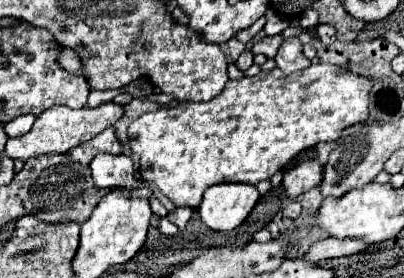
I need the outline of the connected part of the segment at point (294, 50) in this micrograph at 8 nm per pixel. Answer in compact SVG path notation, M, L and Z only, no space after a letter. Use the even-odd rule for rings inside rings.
M286 38L276 54L276 66L286 72L286 74L292 74L296 70L302 70L302 68L308 68L312 62L302 54L302 42L298 38Z

